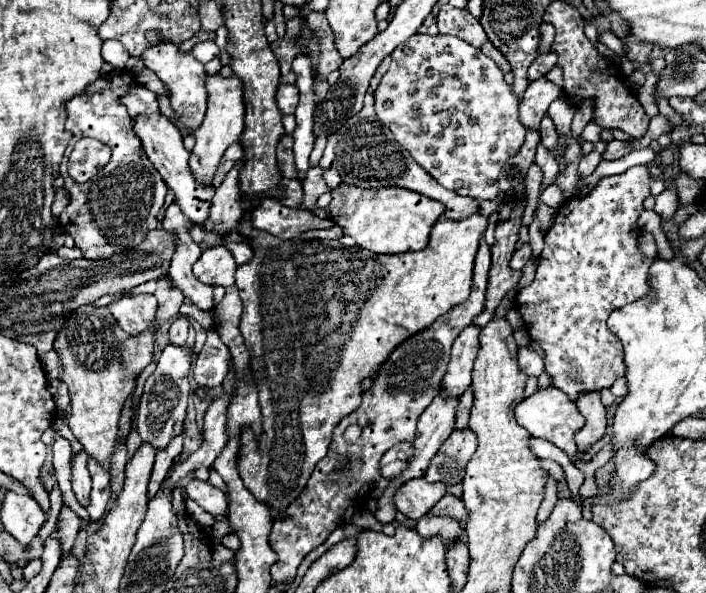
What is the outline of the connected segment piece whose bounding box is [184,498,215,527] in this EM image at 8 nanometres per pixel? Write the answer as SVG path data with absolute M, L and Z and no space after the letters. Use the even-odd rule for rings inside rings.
M189 498L184 500L187 514L201 527L211 527L215 524L214 517L201 509L197 503Z

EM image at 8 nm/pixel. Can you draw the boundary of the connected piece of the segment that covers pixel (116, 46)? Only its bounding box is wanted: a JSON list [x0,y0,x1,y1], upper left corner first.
[103,41,131,69]

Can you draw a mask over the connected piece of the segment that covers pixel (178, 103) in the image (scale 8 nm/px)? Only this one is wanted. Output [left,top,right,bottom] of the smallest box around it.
[143,43,207,133]

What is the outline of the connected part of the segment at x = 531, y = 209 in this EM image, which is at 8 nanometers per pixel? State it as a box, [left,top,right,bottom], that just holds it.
[522,163,543,226]

